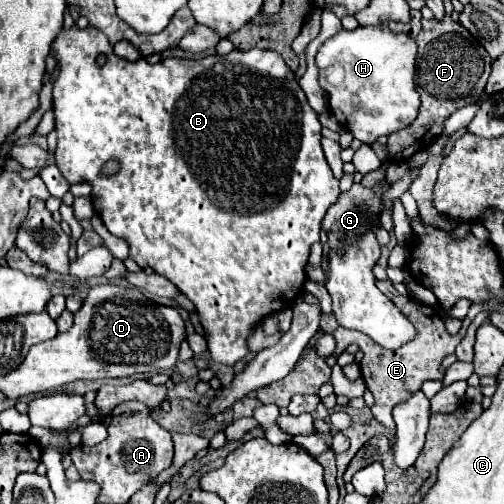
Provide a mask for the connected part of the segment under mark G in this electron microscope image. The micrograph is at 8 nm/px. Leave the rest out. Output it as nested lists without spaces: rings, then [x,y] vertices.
[[[354,184],[348,192],[340,194],[334,206],[330,206],[322,222],[330,246],[330,274],[326,288],[332,298],[332,314],[342,328],[358,330],[372,340],[384,340],[384,348],[398,348],[416,336],[416,328],[374,284],[376,278],[372,268],[380,258],[380,244],[376,242],[374,230],[380,226],[380,210],[380,198],[362,184]]]

